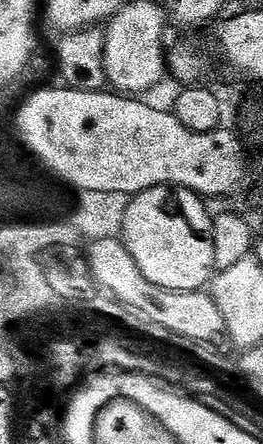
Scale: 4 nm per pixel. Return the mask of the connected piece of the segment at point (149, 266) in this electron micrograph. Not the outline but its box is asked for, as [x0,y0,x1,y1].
[122,187,216,291]

